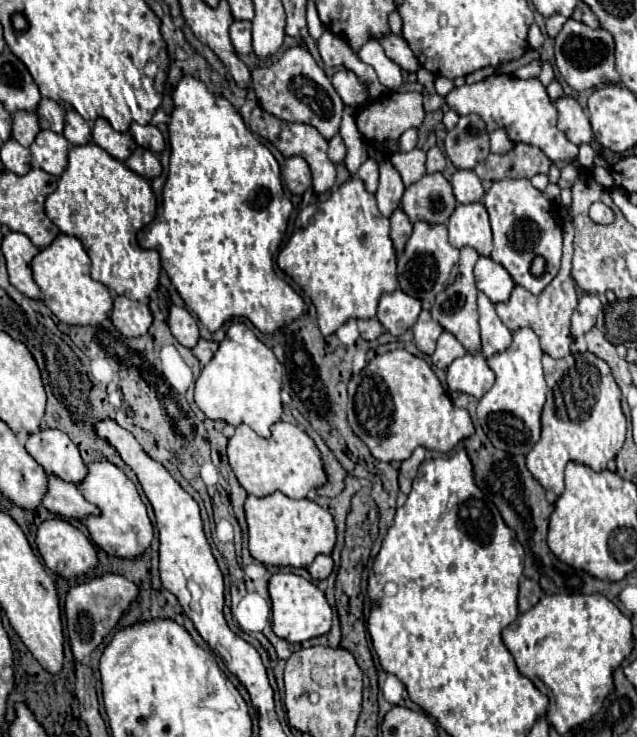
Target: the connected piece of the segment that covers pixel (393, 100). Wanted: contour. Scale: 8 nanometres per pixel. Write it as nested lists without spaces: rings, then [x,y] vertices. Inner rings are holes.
[[[394,92],[362,108],[356,116],[356,126],[366,140],[394,144],[404,130],[418,128],[424,114],[420,92]]]

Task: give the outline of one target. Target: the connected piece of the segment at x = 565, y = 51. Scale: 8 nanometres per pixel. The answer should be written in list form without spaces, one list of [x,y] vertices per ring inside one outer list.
[[[568,18],[554,40],[554,50],[556,50],[556,66],[564,76],[564,80],[574,90],[586,90],[598,84],[616,84],[620,80],[614,68],[614,38],[604,28],[594,30],[574,18]]]

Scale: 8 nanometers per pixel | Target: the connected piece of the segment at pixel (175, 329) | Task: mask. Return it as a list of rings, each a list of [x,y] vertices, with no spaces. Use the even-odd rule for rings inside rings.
[[[172,306],[170,316],[168,316],[168,326],[172,330],[172,336],[186,348],[194,348],[200,340],[198,334],[198,324],[192,318],[192,314],[186,308]]]

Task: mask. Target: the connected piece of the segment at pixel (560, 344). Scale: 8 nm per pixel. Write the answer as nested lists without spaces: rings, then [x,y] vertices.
[[[566,220],[562,224],[564,230],[564,246],[570,248],[570,252],[564,252],[562,256],[562,266],[556,274],[556,278],[538,294],[534,296],[532,292],[528,292],[522,286],[516,286],[510,294],[508,302],[498,302],[496,304],[496,312],[500,316],[500,320],[510,328],[510,330],[518,330],[522,326],[528,326],[536,332],[536,336],[540,338],[542,350],[554,358],[562,358],[570,354],[570,344],[572,344],[572,332],[570,332],[570,316],[578,304],[578,296],[576,296],[576,282],[570,276],[572,270],[572,240],[574,240],[574,224],[570,220]]]

